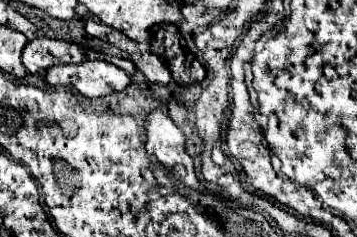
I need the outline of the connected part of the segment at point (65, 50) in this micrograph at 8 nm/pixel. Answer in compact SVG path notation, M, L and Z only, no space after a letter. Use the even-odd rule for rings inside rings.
M33 39L25 45L21 61L29 73L39 73L59 63L71 63L71 43L59 39Z

